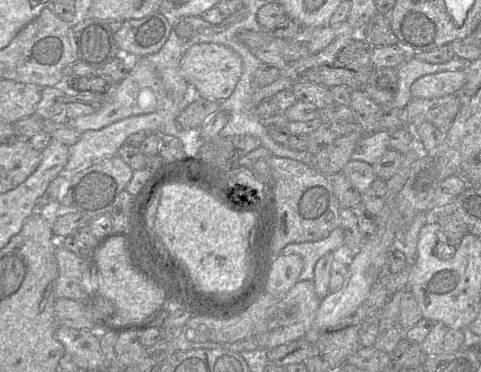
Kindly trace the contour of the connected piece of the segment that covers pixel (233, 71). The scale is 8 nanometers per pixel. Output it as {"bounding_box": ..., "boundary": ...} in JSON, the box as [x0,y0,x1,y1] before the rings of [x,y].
{"bounding_box":[180,43,243,102],"boundary":[[[215,43],[192,45],[180,62],[180,74],[192,89],[193,94],[221,102],[233,93],[242,73],[243,61],[230,47]]]}

